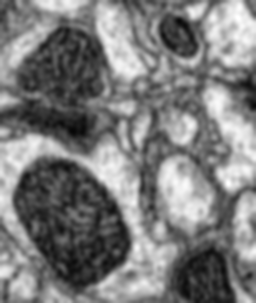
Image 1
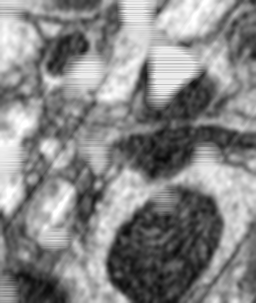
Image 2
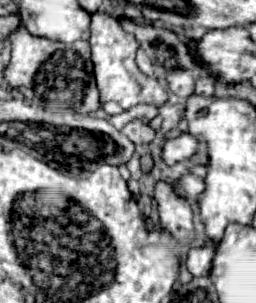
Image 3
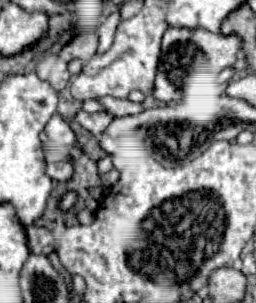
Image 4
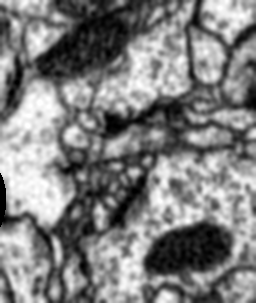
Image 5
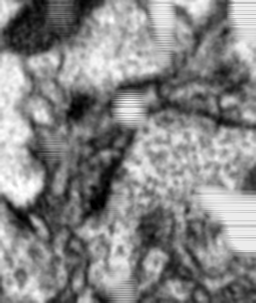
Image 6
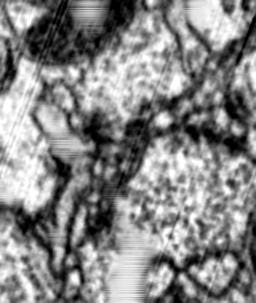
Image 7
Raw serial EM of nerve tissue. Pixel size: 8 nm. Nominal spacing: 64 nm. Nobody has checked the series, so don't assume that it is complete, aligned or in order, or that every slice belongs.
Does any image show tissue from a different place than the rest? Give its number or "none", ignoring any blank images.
none

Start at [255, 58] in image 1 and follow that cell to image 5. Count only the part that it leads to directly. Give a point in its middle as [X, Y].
[40, 40]

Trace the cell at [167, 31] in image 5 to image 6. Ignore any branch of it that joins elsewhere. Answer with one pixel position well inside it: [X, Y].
[120, 52]

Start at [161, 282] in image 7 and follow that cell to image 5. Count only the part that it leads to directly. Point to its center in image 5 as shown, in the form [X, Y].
[168, 302]

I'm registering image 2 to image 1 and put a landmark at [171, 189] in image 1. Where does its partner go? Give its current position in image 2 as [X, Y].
[64, 210]

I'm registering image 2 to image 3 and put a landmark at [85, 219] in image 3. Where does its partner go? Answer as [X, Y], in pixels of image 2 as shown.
[145, 220]

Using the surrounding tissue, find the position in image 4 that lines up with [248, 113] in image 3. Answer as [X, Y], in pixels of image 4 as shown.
[0, 101]

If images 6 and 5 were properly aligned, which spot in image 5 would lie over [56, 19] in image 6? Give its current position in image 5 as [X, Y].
[95, 45]

